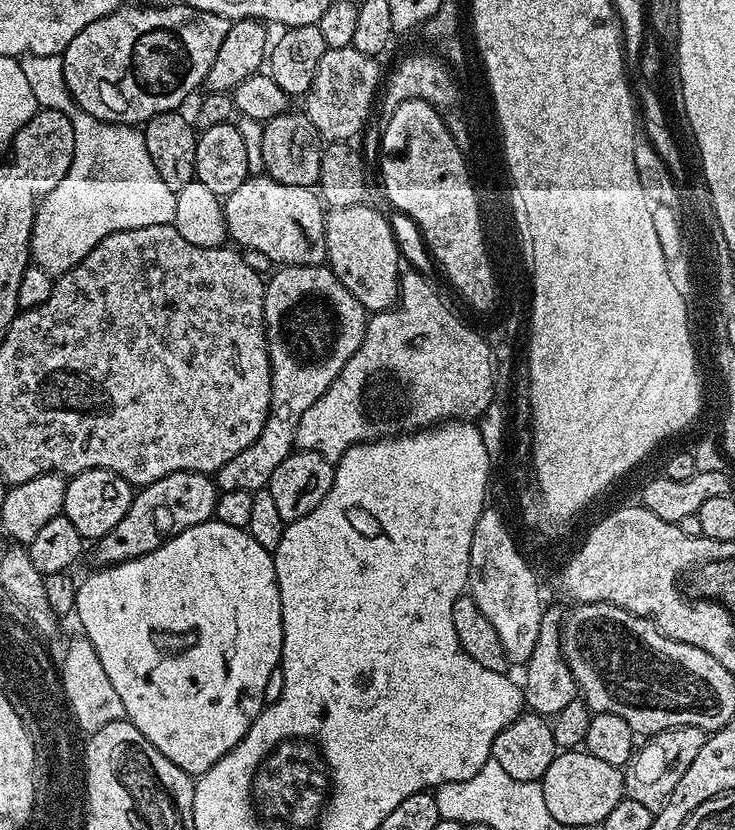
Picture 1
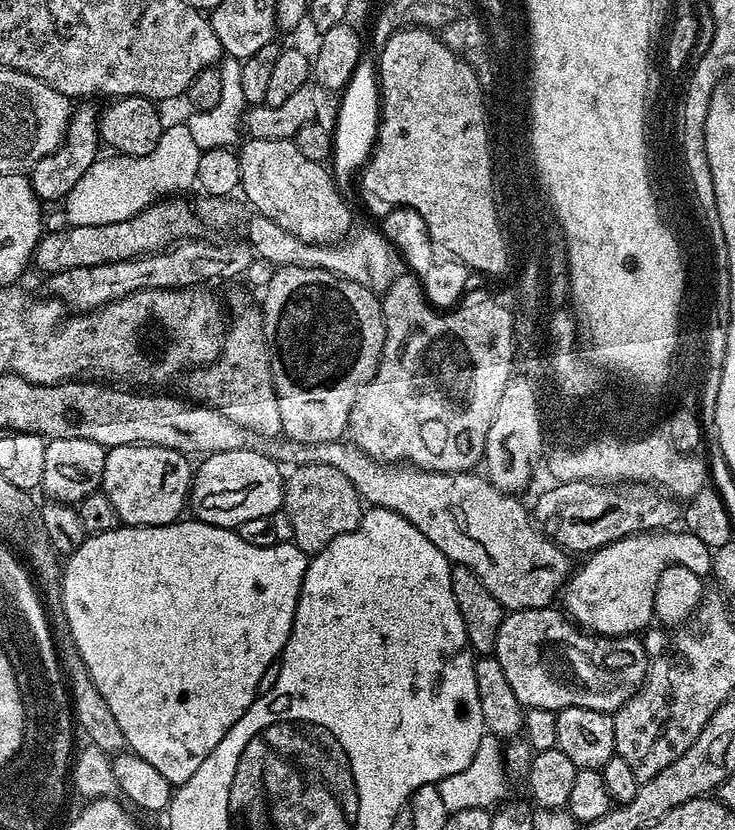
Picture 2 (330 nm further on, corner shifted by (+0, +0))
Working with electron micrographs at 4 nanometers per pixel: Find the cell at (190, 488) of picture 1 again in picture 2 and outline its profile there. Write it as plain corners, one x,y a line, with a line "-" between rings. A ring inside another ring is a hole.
239,448
209,452
201,460
192,478
190,512
203,524
234,530
242,522
250,522
250,518
271,518
283,509
286,476
281,465
266,453

